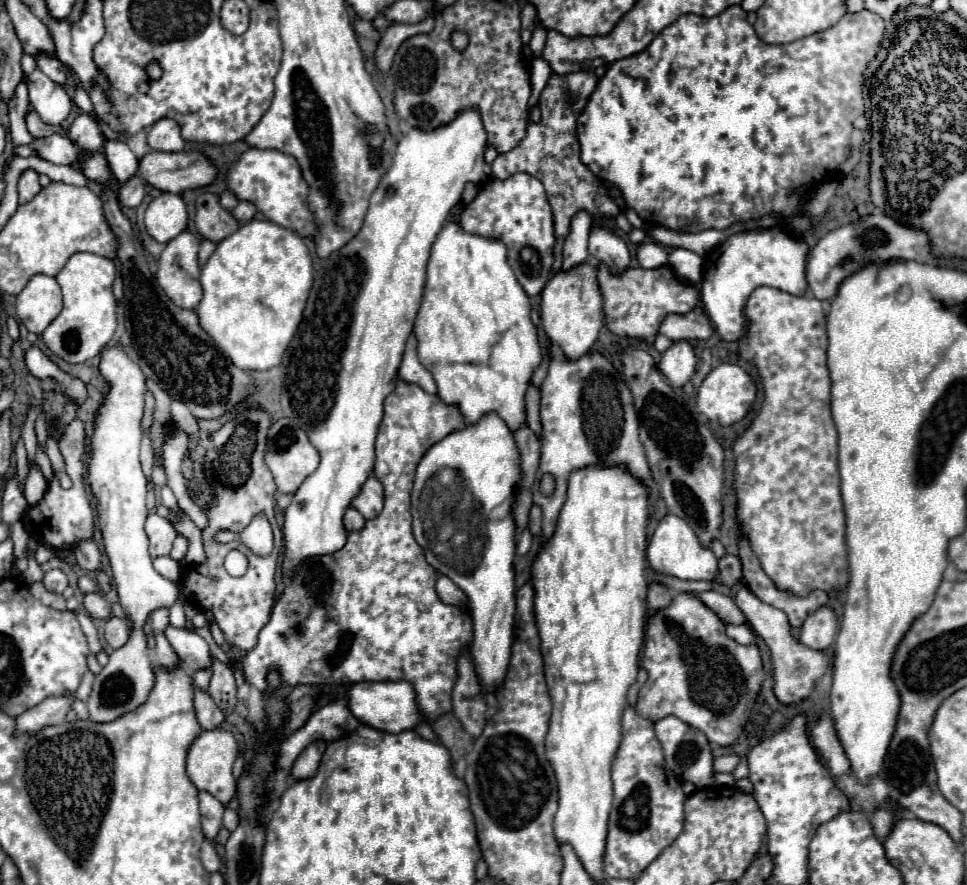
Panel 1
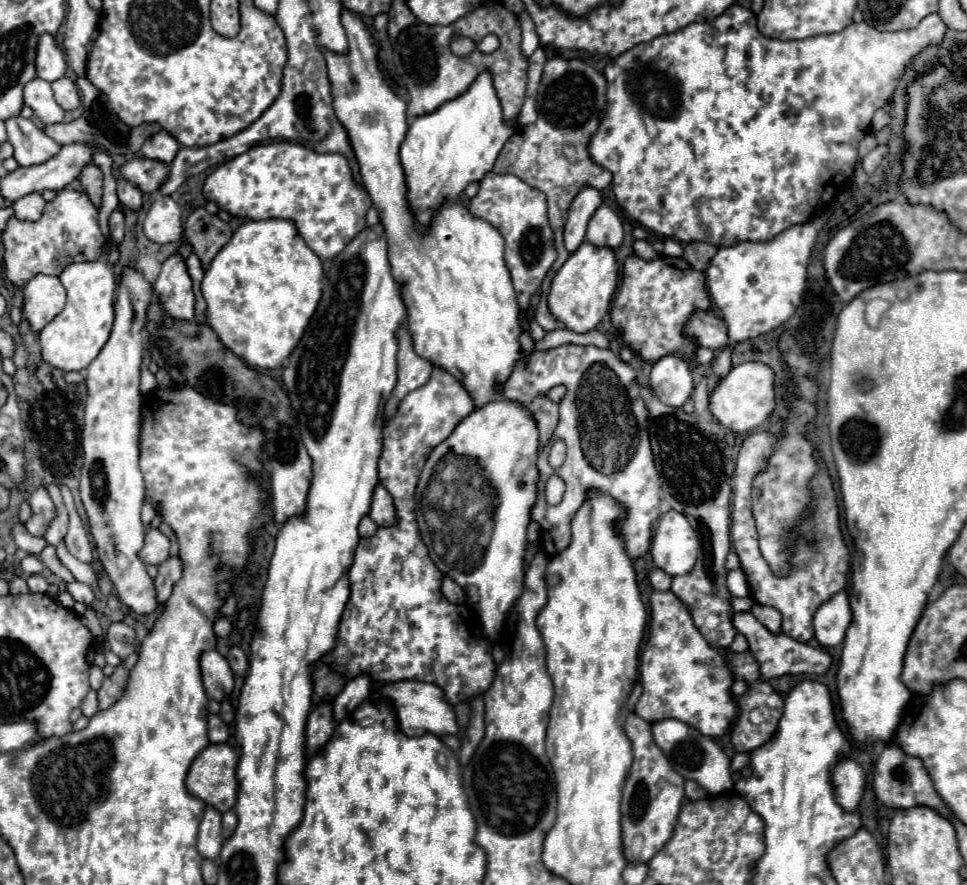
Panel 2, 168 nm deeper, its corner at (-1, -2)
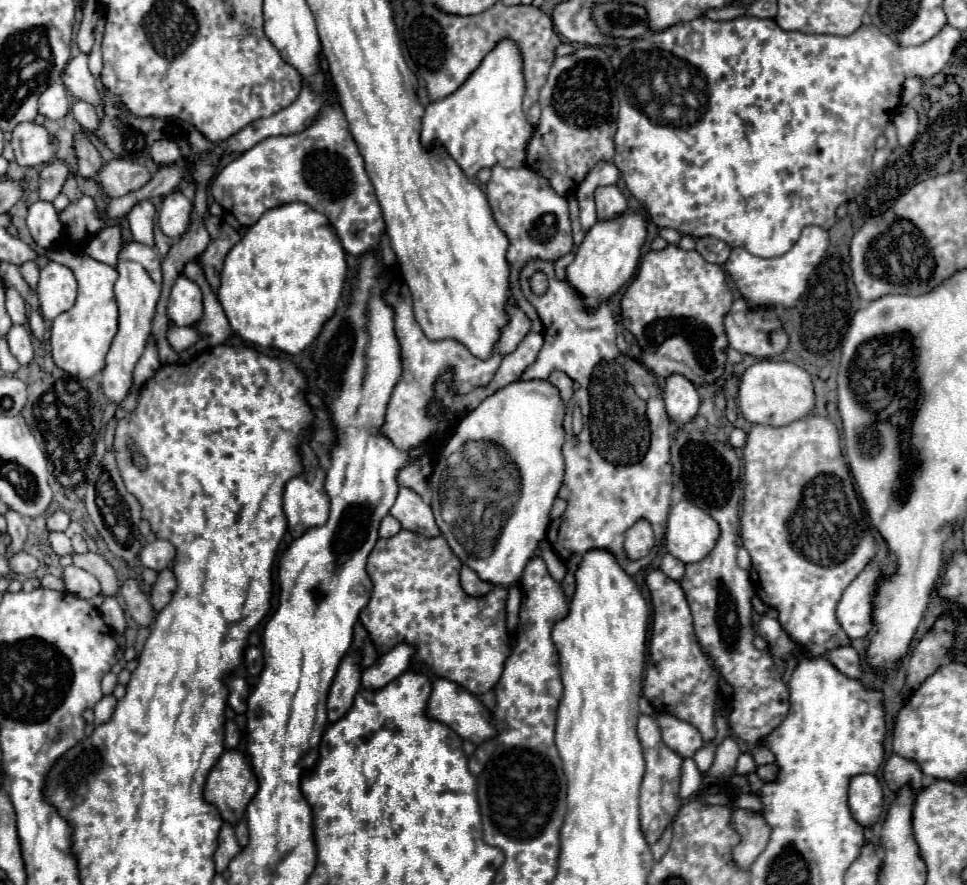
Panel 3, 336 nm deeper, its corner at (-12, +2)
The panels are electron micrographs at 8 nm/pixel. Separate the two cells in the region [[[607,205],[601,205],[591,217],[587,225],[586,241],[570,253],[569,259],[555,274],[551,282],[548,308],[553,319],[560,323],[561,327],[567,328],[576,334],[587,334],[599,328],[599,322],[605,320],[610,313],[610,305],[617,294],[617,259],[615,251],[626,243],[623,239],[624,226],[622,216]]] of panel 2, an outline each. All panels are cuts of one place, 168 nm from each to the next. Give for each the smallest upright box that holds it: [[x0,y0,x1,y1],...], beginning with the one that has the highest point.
[[586,205,626,251],[547,241,618,334]]

